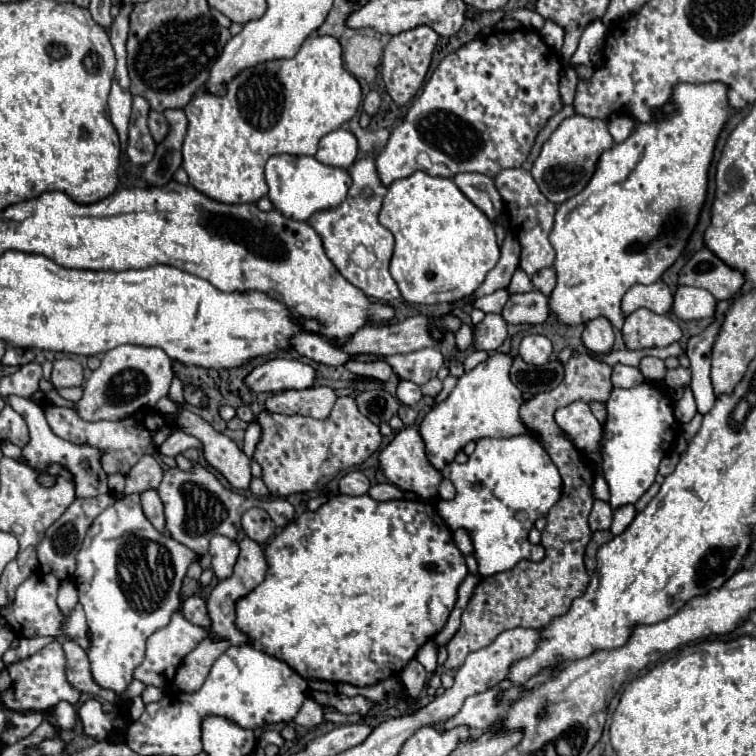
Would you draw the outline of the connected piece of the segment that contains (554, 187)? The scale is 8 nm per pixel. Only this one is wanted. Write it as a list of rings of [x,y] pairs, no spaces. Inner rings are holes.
[[[573,115],[561,121],[553,135],[543,143],[541,155],[531,167],[531,175],[543,195],[553,203],[563,203],[565,199],[583,191],[589,183],[601,151],[613,147],[613,139],[607,131],[607,123],[601,119],[591,119],[585,115]]]

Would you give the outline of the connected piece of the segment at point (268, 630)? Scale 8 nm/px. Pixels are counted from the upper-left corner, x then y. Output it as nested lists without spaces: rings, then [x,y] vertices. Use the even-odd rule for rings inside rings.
[[[333,495],[325,505],[317,511],[305,511],[297,519],[293,519],[277,537],[273,537],[265,549],[267,573],[263,583],[259,583],[251,593],[235,601],[235,627],[249,637],[253,649],[265,651],[283,663],[287,663],[293,671],[297,671],[307,681],[327,681],[327,683],[351,683],[357,687],[369,687],[381,683],[393,675],[399,675],[403,667],[415,657],[417,649],[433,639],[447,623],[447,617],[457,601],[457,587],[467,577],[465,557],[453,543],[451,531],[445,521],[439,517],[437,507],[433,503],[421,503],[419,499],[391,499],[391,501],[375,501],[369,495],[349,497],[349,495]]]

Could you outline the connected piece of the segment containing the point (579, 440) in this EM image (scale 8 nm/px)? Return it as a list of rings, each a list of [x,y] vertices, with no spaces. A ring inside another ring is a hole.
[[[571,403],[569,407],[557,409],[557,425],[565,431],[573,445],[581,451],[595,453],[601,449],[603,425],[593,417],[587,403]]]

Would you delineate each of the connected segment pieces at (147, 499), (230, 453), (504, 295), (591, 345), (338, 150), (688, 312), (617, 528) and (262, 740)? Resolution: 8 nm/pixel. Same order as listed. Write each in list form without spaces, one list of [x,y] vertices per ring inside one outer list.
[[[149,489],[149,491],[143,491],[141,493],[141,503],[143,503],[143,511],[145,511],[145,517],[153,523],[153,527],[157,531],[165,531],[165,515],[163,515],[163,503],[157,495],[155,489]]]
[[[181,409],[177,415],[177,427],[203,441],[203,455],[211,467],[215,467],[235,489],[249,489],[251,483],[251,459],[223,433],[217,433],[207,421],[189,409]]]
[[[499,289],[499,291],[495,291],[495,293],[487,295],[487,297],[479,297],[473,303],[473,307],[481,309],[485,313],[501,313],[501,309],[507,303],[507,299],[509,299],[509,293],[505,289]]]
[[[605,317],[589,321],[581,335],[583,345],[593,353],[609,353],[613,347],[613,327]]]
[[[347,129],[331,131],[319,141],[315,159],[323,165],[349,169],[357,159],[357,139]]]
[[[681,285],[675,291],[673,311],[683,321],[713,317],[715,315],[715,307],[717,307],[717,299],[707,289]]]
[[[623,505],[623,507],[617,507],[613,511],[613,525],[611,525],[611,533],[613,535],[621,535],[621,531],[625,531],[625,527],[633,521],[635,517],[635,505]]]
[[[263,731],[261,737],[259,737],[259,745],[265,747],[265,745],[269,745],[269,743],[273,743],[273,745],[277,745],[277,747],[283,747],[285,741],[281,739],[279,731]]]

